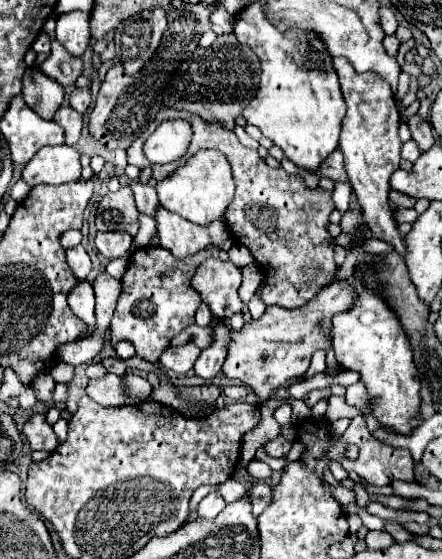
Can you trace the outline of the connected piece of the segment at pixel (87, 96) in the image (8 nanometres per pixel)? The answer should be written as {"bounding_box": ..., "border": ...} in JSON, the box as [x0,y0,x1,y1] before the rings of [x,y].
{"bounding_box":[70,89,92,113],"border":[[[74,89],[72,93],[70,93],[70,107],[72,109],[76,109],[78,113],[86,113],[88,109],[90,109],[90,105],[92,105],[92,91],[90,89]]]}

